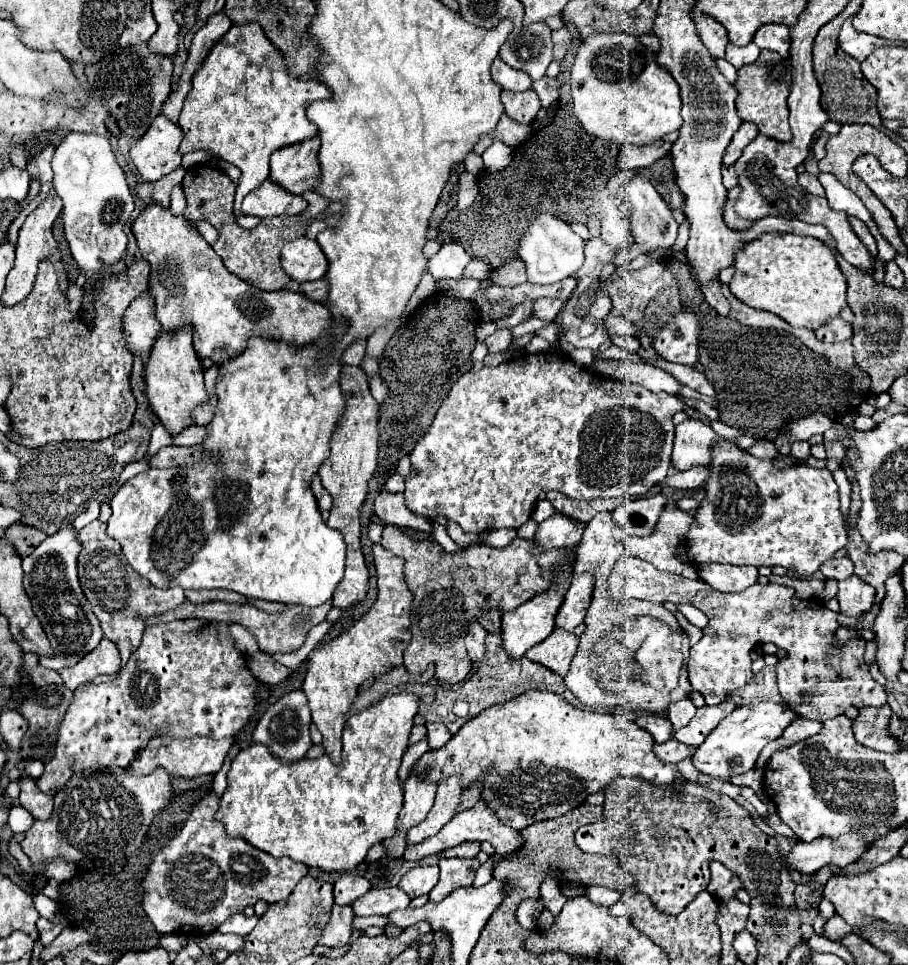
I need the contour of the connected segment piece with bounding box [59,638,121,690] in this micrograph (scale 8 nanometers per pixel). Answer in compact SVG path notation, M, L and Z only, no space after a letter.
M103 638L99 642L99 646L95 650L91 650L91 654L81 658L75 666L63 668L59 674L65 682L65 686L69 690L75 690L77 686L91 682L93 678L97 678L101 674L117 674L119 670L121 670L119 650L111 640Z

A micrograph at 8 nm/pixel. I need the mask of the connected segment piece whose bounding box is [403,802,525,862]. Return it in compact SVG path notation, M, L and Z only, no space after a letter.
M479 802L479 804L473 806L471 810L459 812L457 816L453 816L435 836L427 838L427 840L423 840L423 842L419 842L419 844L409 844L407 850L405 850L405 854L403 854L403 858L417 862L417 860L423 860L423 858L427 858L427 856L439 854L439 852L443 852L443 850L447 850L447 848L453 848L453 846L459 846L459 844L471 842L471 840L479 840L479 842L487 840L487 842L491 842L493 848L495 848L495 854L493 854L495 858L513 858L515 854L519 854L521 846L525 844L523 838L519 836L519 832L511 830L509 826L503 826L503 824L499 822L499 818L495 818L495 812L493 812L493 810L487 810L487 806L483 806L483 802Z

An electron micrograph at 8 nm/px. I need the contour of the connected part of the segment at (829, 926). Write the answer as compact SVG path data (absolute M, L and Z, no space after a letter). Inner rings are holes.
M833 916L827 924L825 924L825 936L829 938L829 940L833 940L833 942L837 942L843 934L849 934L849 932L853 932L855 928L849 928L847 926L847 922L843 922L841 918L837 918L837 916Z

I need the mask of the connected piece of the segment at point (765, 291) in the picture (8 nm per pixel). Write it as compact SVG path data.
M761 234L747 248L735 256L735 276L729 282L731 292L751 308L767 310L789 322L791 326L803 326L809 330L817 330L821 324L839 316L839 312L847 306L847 282L839 270L839 264L833 252L817 238L803 238L795 234Z

